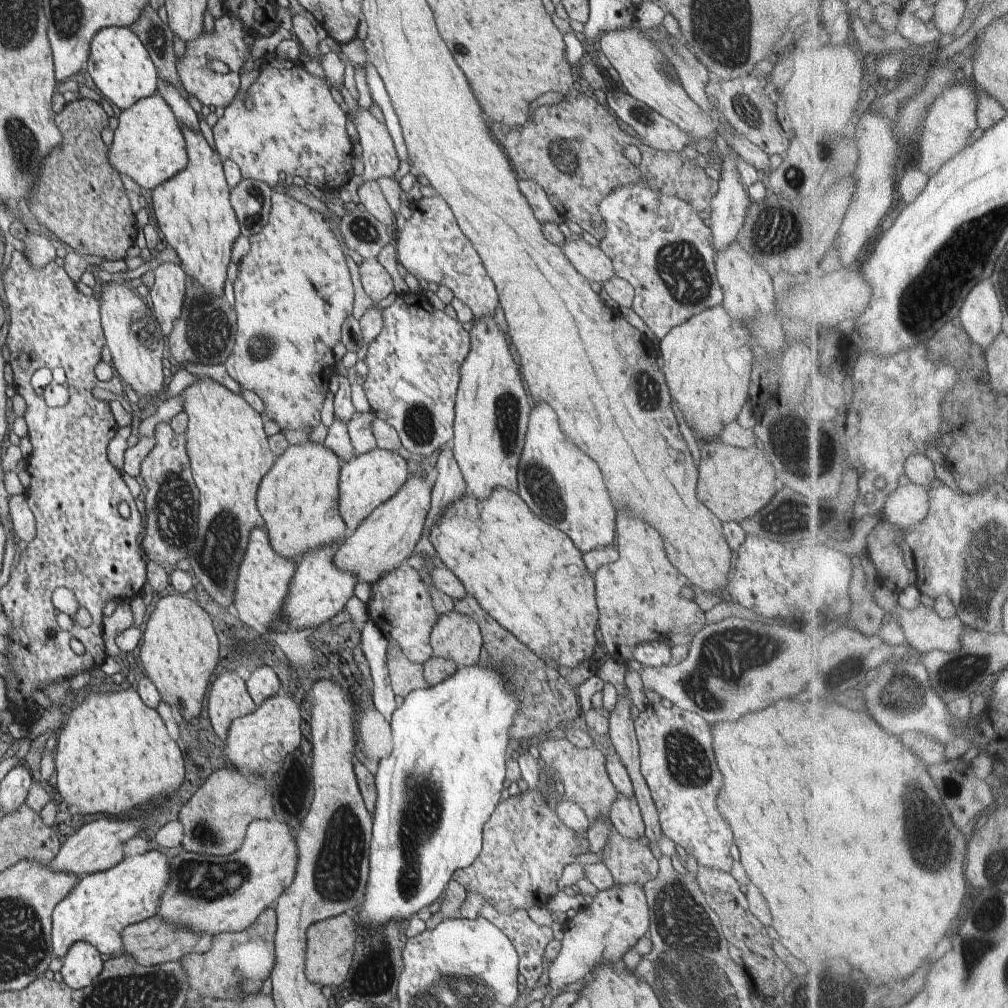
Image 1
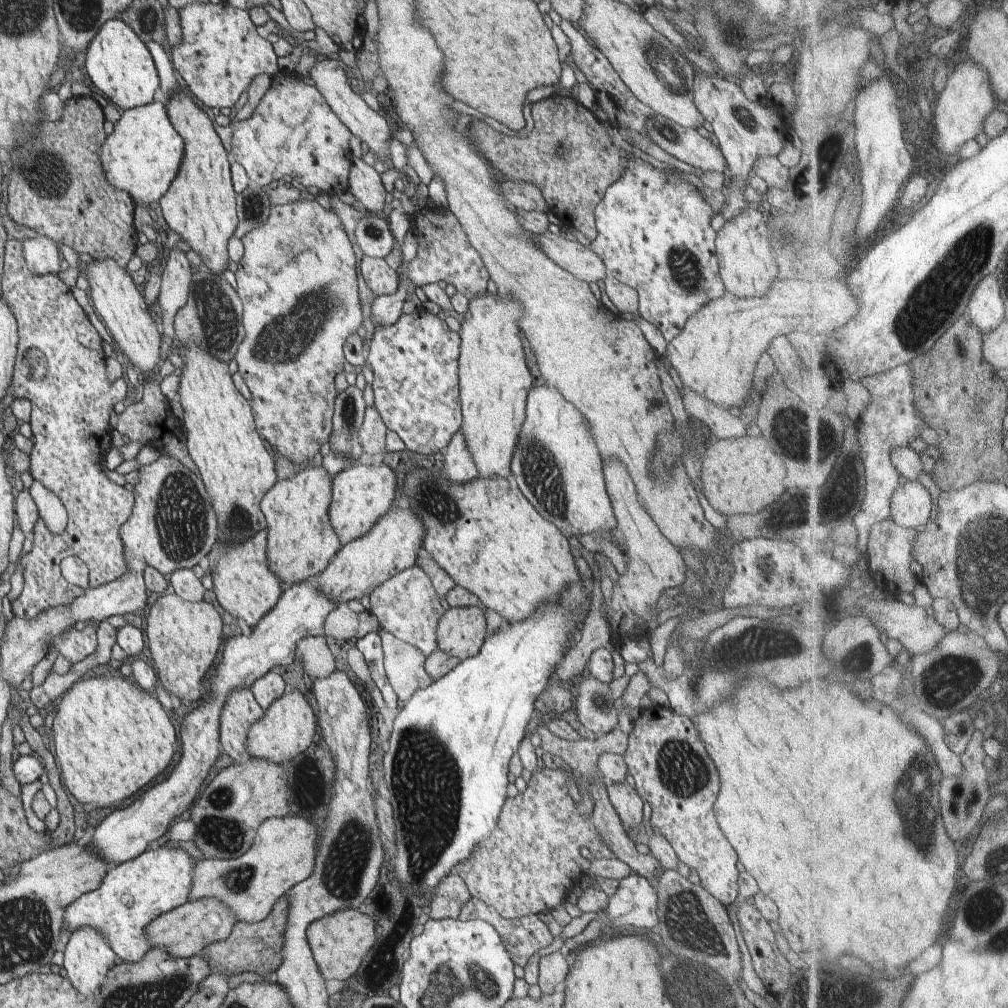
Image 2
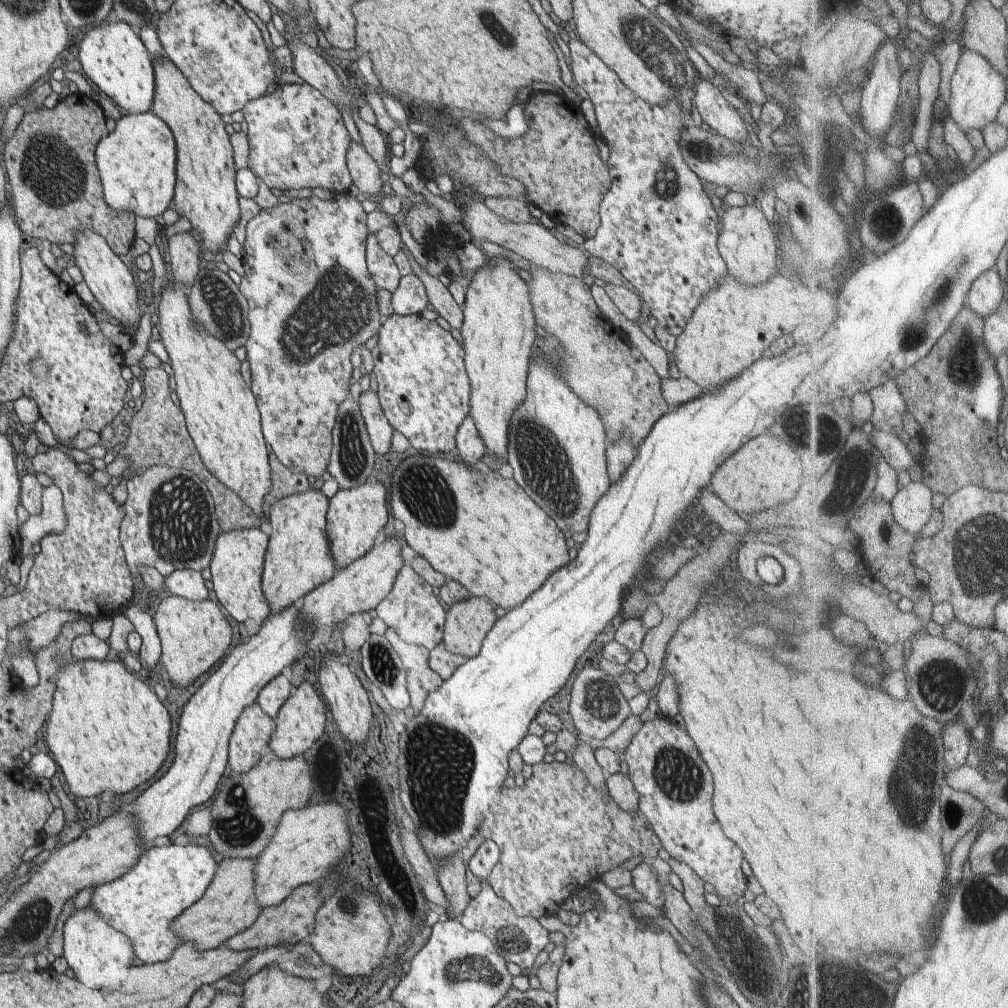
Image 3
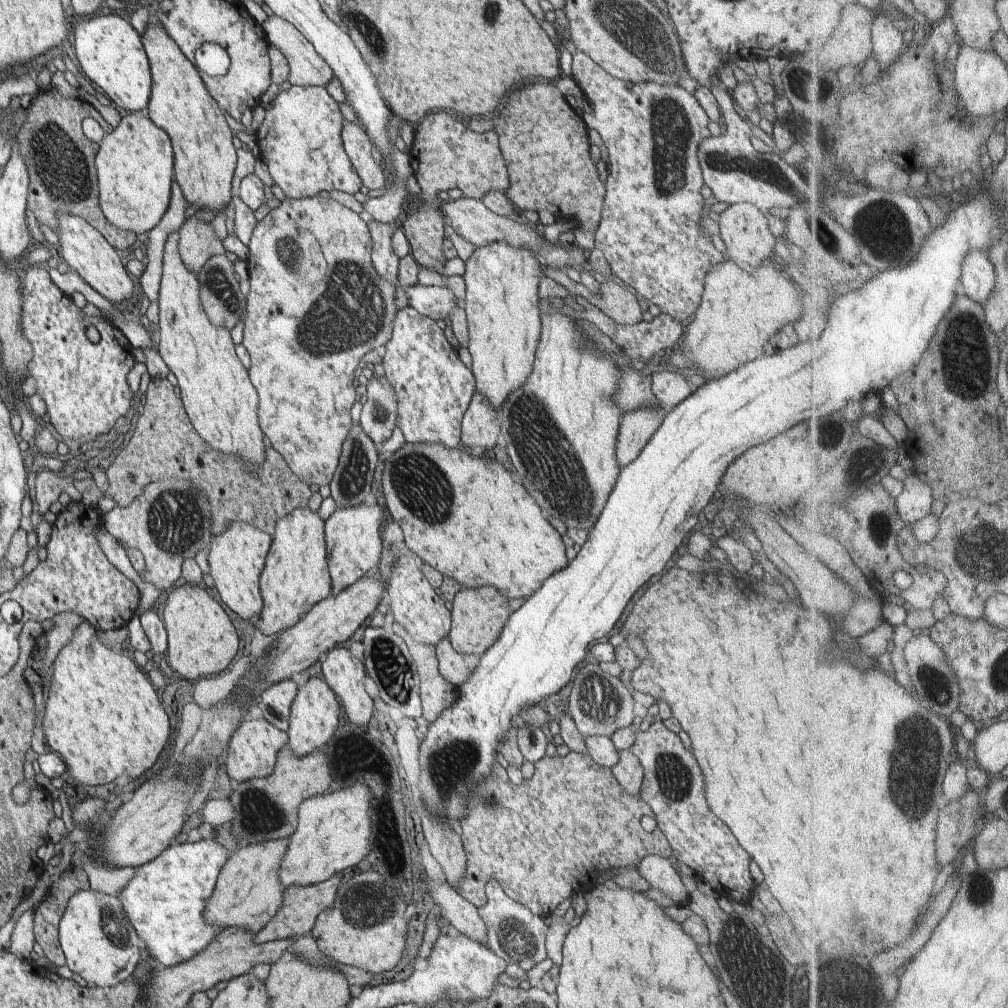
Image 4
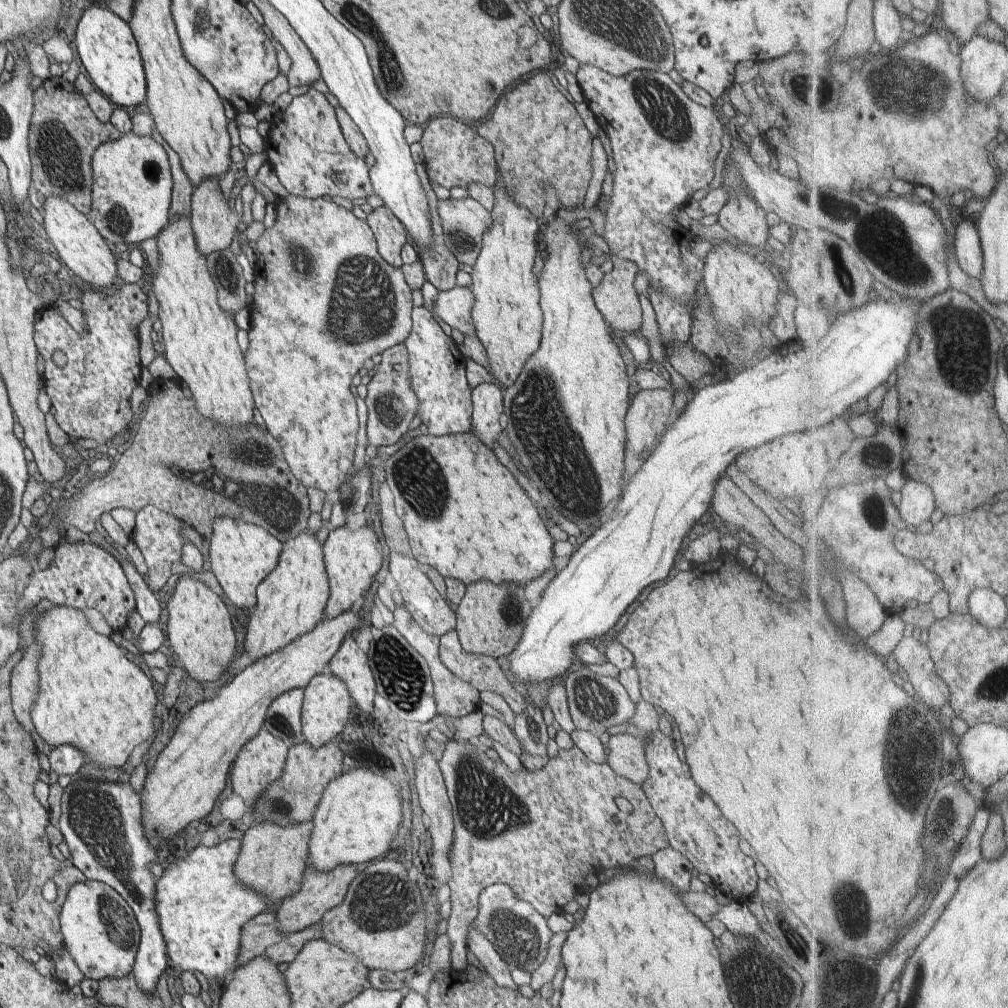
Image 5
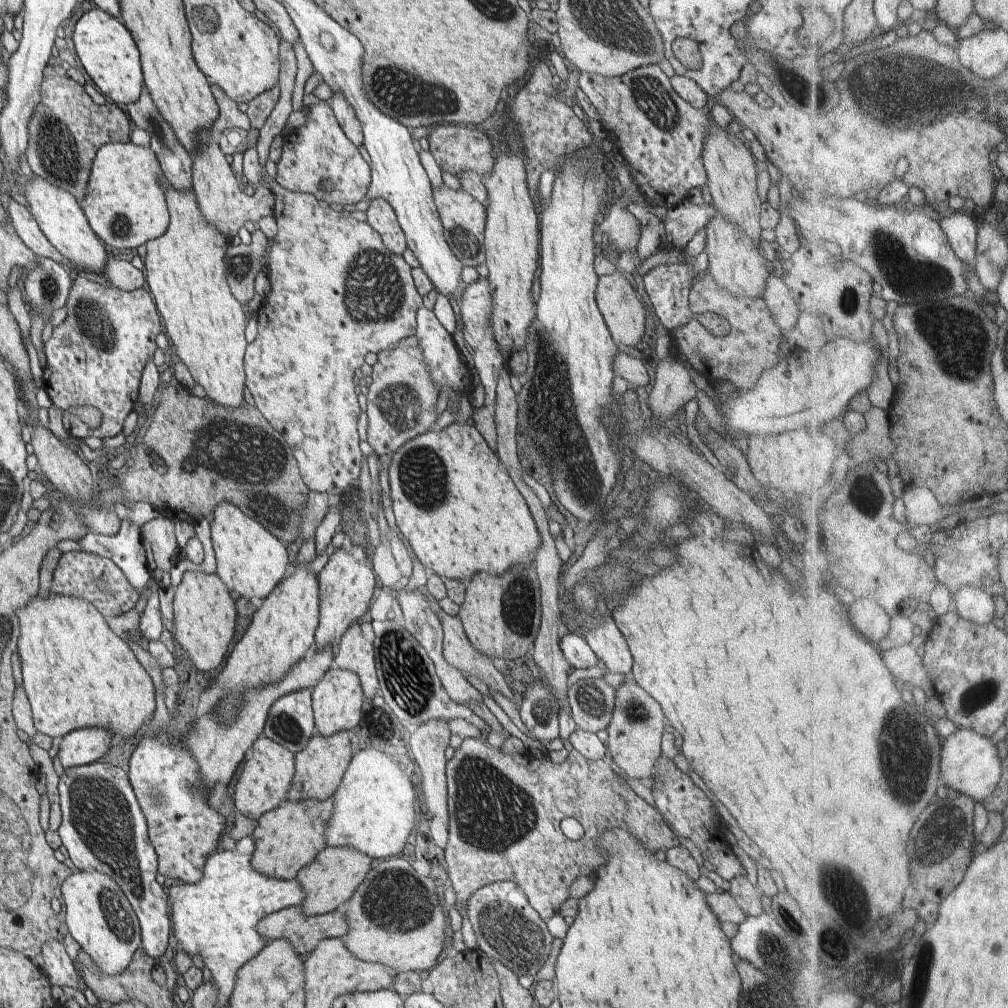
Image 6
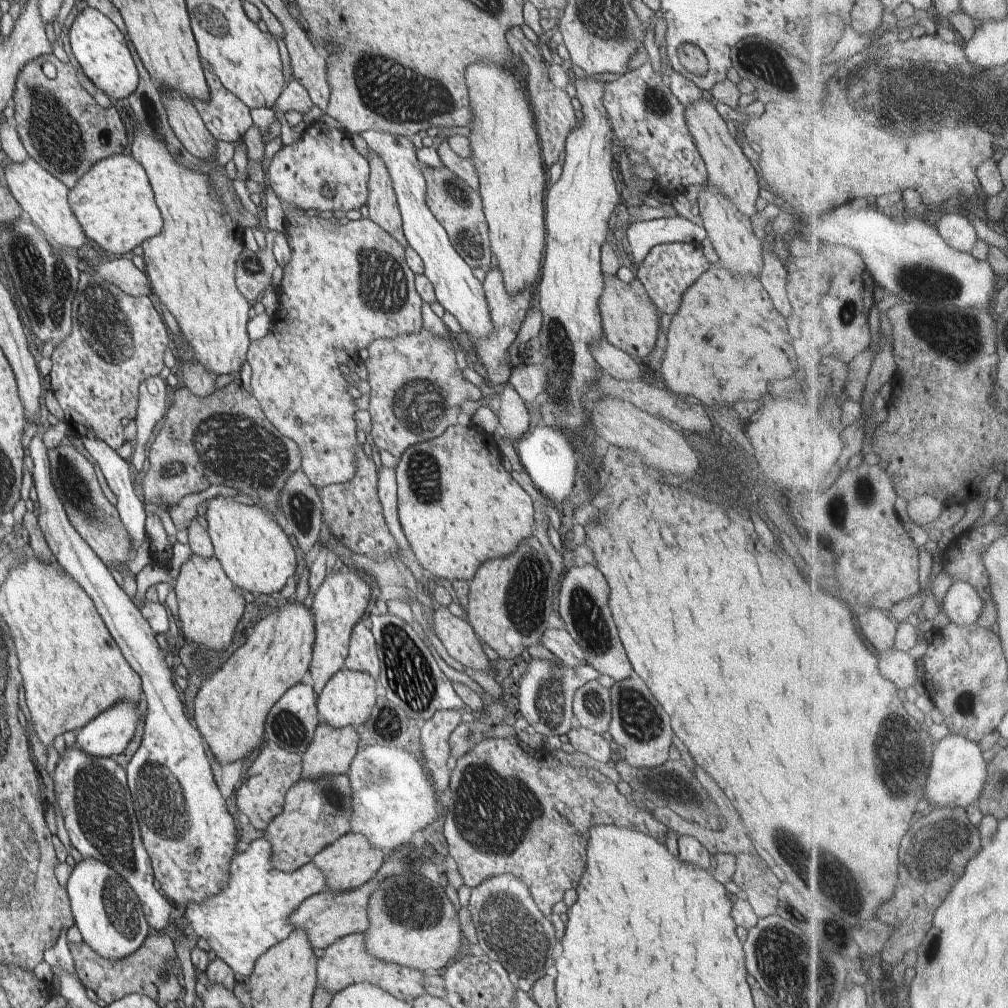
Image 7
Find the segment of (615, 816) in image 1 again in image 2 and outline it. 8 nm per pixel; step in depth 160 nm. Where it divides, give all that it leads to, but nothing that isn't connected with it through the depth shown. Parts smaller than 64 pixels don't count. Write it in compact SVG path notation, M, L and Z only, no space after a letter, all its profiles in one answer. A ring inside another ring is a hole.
M626 781L607 783L607 794L614 806L622 826L631 836L642 824L644 802L637 791Z

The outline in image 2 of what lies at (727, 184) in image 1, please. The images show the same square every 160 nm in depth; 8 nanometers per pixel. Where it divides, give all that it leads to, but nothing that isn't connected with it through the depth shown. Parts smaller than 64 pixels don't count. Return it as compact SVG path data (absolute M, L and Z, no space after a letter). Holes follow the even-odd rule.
M701 71L696 73L694 103L698 111L704 116L706 126L716 135L720 152L726 160L726 168L731 172L731 178L726 182L728 195L726 195L725 204L720 208L720 213L726 222L732 220L734 216L738 216L742 213L742 210L746 210L750 206L748 200L744 198L744 193L757 157L760 154L772 154L775 157L780 155L779 152L776 152L776 154L770 152L770 146L768 146L774 140L772 138L772 134L774 134L772 128L776 128L776 125L773 122L781 118L771 97L769 97L768 102L764 107L758 100L748 100L740 86L735 84L731 78L727 79L721 74L716 76ZM750 116L752 116L754 122L770 122L770 124L764 124L764 130L760 128L758 132L752 132L745 124L745 120L750 120ZM768 126L770 126L770 130L768 130ZM768 132L770 132L770 138L768 138Z

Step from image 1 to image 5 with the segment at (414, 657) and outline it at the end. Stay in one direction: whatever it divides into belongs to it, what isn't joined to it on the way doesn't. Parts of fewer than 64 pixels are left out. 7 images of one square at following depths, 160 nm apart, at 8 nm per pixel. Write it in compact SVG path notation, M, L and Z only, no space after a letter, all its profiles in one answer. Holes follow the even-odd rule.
M394 550L390 551L389 556L394 558L392 576L398 582L398 588L403 596L403 605L409 610L412 618L419 624L420 628L437 637L441 637L449 630L454 629L457 623L455 612L450 608L445 596L434 588L430 579L418 567L419 562L414 557L409 558Z

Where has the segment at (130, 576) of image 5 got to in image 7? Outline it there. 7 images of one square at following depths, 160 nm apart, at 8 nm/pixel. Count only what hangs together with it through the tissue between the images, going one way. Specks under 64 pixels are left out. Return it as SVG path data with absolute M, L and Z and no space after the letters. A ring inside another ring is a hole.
M90 431L82 436L81 439L86 450L88 450L88 454L90 454L95 462L98 463L98 466L100 466L102 470L102 474L104 474L104 478L107 480L108 486L116 495L117 504L115 507L117 508L120 518L122 519L126 530L129 532L136 549L144 538L146 538L147 532L145 529L145 520L147 514L144 511L145 507L140 498L138 486L130 479L130 461L122 459L111 446L108 446L106 442L94 436Z

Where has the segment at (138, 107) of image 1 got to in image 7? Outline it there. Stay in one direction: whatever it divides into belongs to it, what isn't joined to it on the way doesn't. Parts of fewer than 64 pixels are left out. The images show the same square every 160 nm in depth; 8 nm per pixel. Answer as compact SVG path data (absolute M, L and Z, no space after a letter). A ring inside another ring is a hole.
M116 154L94 164L92 169L78 180L77 185L69 190L68 203L89 244L99 246L116 256L128 254L134 248L143 245L146 239L160 234L164 226L148 175L132 156Z

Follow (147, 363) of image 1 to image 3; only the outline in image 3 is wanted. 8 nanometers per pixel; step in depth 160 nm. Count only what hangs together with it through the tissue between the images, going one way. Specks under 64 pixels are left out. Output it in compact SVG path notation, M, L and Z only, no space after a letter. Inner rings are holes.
M80 229L73 235L75 265L82 272L83 281L97 298L98 308L107 311L114 323L138 325L144 308L139 303L138 288L132 277L132 265L128 259L117 255L106 239L92 229Z

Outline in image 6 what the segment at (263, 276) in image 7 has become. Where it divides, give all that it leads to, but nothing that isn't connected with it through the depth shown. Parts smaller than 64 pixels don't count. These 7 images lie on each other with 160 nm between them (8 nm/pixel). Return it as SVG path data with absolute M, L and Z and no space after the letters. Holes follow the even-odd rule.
M260 229L252 233L251 238L249 245L230 245L224 257L230 290L243 306L247 306L254 296L256 275L266 272L262 258L269 240Z

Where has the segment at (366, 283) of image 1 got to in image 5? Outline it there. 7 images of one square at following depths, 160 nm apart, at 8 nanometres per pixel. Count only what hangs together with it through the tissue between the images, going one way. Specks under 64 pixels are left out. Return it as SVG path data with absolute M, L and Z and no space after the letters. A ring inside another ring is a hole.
M379 206L367 214L368 226L373 230L377 240L377 249L382 258L392 266L401 268L402 247L410 242L406 227L392 214L386 206Z

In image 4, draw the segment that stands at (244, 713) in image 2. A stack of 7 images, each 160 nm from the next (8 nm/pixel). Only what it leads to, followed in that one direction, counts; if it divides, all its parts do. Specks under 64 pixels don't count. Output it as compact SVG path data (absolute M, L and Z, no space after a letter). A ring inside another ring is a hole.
M257 714L245 718L230 740L228 756L225 759L228 776L234 784L245 782L252 778L270 776L274 771L277 755L287 743L287 734L276 728L274 724L264 720L264 718L258 717Z

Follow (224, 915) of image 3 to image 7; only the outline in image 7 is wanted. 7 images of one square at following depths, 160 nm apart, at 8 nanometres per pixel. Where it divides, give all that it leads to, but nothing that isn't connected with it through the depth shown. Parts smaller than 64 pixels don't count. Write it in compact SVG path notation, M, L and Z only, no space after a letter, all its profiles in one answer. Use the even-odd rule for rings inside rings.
M347 774L300 778L286 793L283 811L268 823L263 837L272 845L274 868L291 873L308 864L325 846L351 830L352 813L353 794Z

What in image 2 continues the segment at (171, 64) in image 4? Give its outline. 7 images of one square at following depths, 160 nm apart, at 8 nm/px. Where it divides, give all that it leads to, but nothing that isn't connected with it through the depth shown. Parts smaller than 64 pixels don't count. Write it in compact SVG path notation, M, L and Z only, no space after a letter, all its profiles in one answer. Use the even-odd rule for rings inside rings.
M184 90L176 92L165 105L168 119L182 136L184 158L178 175L160 198L157 218L161 228L175 231L189 245L190 250L200 255L203 268L208 272L212 270L212 274L220 272L222 276L229 264L227 247L238 227L231 163L214 130L214 122L186 93Z

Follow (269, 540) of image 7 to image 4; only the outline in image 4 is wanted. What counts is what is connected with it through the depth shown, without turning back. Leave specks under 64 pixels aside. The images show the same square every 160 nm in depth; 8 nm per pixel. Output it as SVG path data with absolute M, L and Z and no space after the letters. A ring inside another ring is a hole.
M232 522L220 536L213 536L207 552L210 576L224 606L245 620L258 618L264 606L260 591L260 578L266 556L272 543L272 535L263 528L246 522Z

